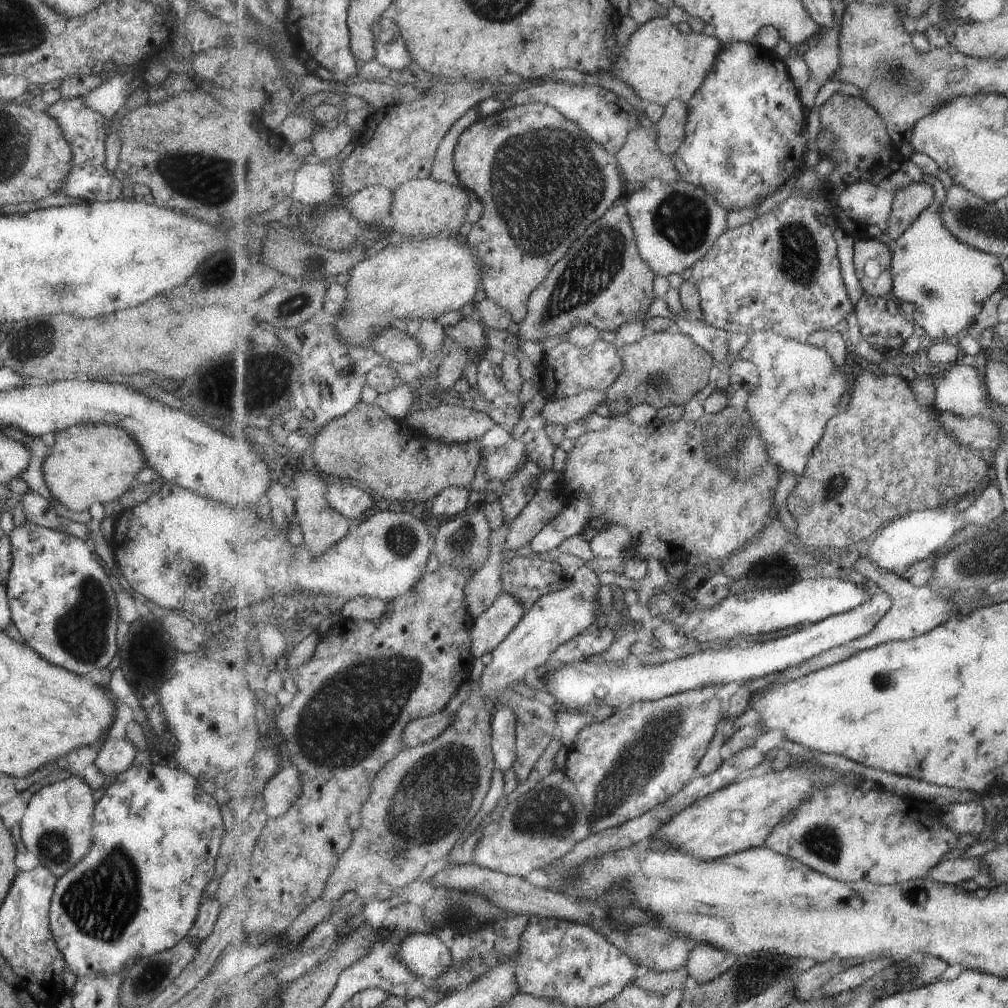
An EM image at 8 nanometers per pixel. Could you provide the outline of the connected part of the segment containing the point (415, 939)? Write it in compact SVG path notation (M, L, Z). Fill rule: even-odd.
M433 932L407 936L400 946L400 955L415 974L431 983L441 979L454 963L452 949L447 948Z

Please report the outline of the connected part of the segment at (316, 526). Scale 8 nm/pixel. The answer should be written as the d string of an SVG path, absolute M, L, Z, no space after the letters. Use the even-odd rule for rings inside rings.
M297 466L294 475L294 487L292 494L296 504L296 516L300 522L305 545L309 552L315 555L320 555L333 545L341 542L350 533L352 529L350 518L344 514L337 512L328 501L328 484L316 470L305 471Z

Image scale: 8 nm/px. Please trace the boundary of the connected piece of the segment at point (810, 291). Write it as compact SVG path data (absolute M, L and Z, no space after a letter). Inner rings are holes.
M791 195L785 202L777 205L769 213L736 229L727 229L727 232L724 232L715 241L712 249L692 268L692 274L689 279L699 289L705 321L718 329L728 332L738 332L750 336L759 331L773 331L775 334L787 339L795 339L799 338L799 336L811 337L813 333L823 329L835 329L835 326L841 320L845 320L853 312L853 308L855 313L855 305L853 306L851 300L849 300L847 286L845 286L843 276L841 276L841 264L839 264L839 258L837 258L837 242L835 242L833 230L829 226L821 224L819 218L817 218L817 212L826 211L832 213L834 209L833 205L827 203L823 196L818 196L816 199L806 199L801 196Z

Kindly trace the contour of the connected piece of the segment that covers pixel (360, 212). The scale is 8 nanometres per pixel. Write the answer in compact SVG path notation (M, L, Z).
M375 185L360 190L347 208L361 221L371 226L380 226L381 220L391 214L394 203L394 191L386 186Z

